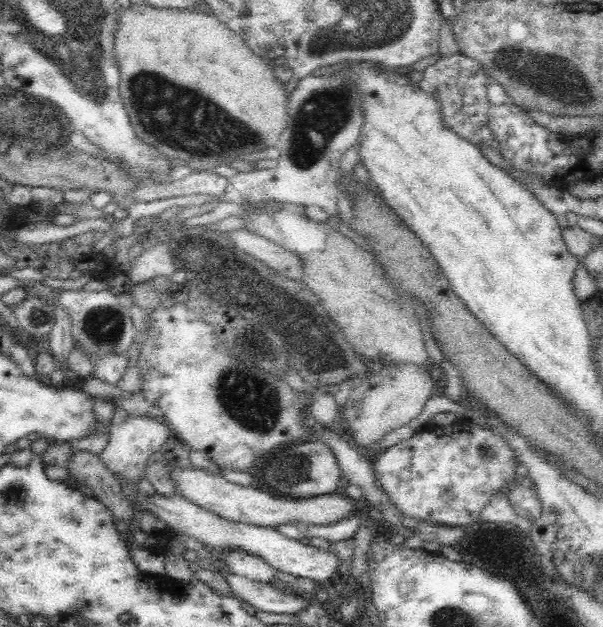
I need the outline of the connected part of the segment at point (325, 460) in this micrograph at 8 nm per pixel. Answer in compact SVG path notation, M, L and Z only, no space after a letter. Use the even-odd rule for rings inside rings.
M318 441L289 443L269 453L254 471L260 487L279 496L310 498L339 492L344 482L339 464L327 444Z

